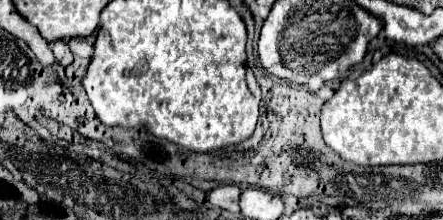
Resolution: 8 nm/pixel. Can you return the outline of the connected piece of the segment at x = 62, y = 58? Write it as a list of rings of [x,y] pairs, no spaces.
[[[56,41],[54,47],[52,47],[52,51],[54,51],[54,57],[56,57],[56,61],[60,65],[68,67],[72,63],[72,51],[70,51],[70,47],[64,41]]]

